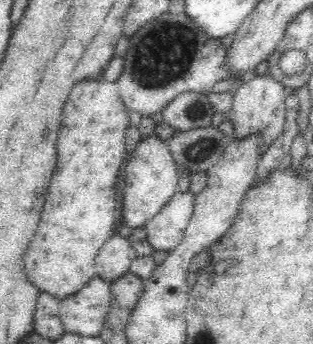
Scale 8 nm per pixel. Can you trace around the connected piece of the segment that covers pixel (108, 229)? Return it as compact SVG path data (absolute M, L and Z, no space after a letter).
M80 80L72 92L70 92L70 98L68 94L68 100L66 100L66 106L64 106L64 114L60 118L60 134L62 134L62 140L58 142L58 166L56 166L56 172L50 180L50 190L48 190L48 196L46 196L46 204L44 204L44 210L42 210L42 220L38 224L38 230L34 234L34 240L30 242L30 248L24 253L24 264L26 264L26 276L28 280L36 286L38 290L43 290L52 294L57 299L66 298L75 292L78 292L90 278L96 275L95 260L98 256L98 252L104 243L114 234L114 222L116 222L116 182L118 182L118 174L120 174L120 168L124 164L124 158L127 158L128 152L126 151L126 132L130 125L130 117L128 117L127 106L120 100L118 96L118 90L114 88L114 84L106 84L102 80Z

